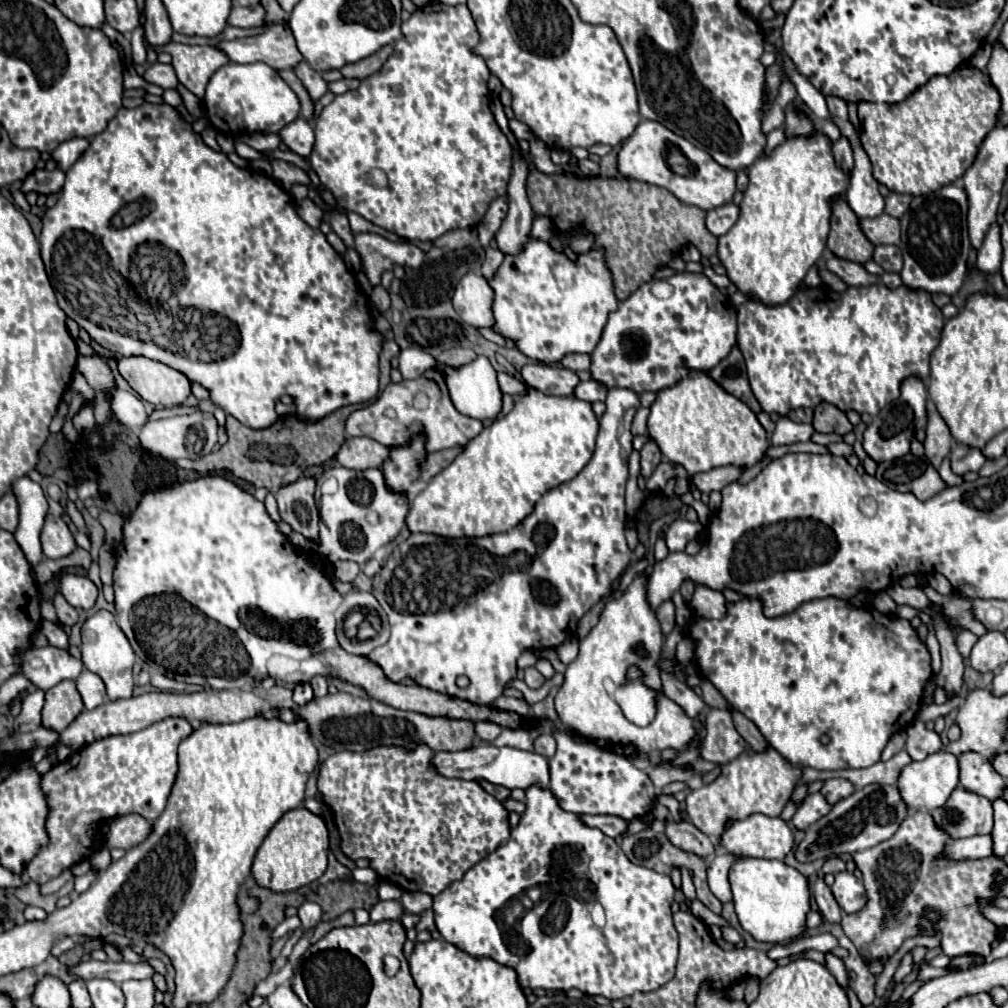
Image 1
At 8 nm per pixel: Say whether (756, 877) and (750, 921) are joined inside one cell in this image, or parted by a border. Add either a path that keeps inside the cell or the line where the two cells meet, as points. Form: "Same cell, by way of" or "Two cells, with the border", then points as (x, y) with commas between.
Same cell, by way of (755, 899)

